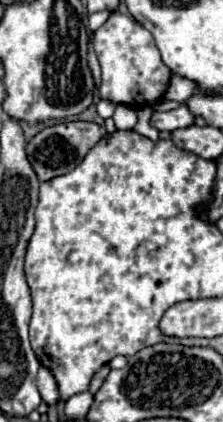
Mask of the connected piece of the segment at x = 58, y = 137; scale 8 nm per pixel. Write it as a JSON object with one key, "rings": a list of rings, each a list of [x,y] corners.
{"rings":[[[62,122],[56,126],[48,126],[42,132],[38,132],[26,146],[26,154],[28,160],[34,168],[34,172],[38,174],[40,182],[46,182],[54,176],[62,176],[68,174],[70,170],[74,170],[84,156],[88,154],[90,148],[96,146],[96,142],[106,134],[106,128],[94,124],[94,122]]]}

